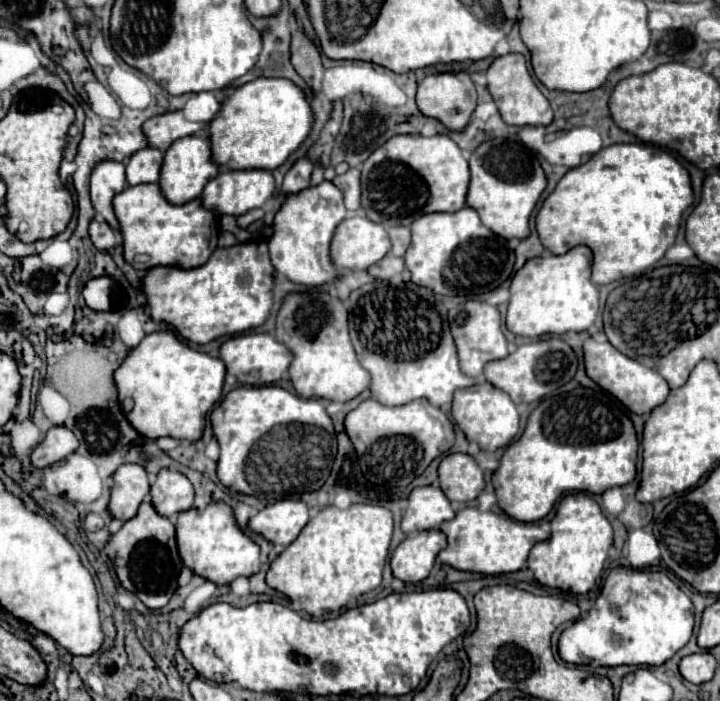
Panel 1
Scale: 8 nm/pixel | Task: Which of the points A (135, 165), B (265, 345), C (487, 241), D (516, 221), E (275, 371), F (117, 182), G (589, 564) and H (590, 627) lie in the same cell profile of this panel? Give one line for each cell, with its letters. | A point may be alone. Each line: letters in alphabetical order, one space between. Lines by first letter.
A
B E
C
D
F
G
H

